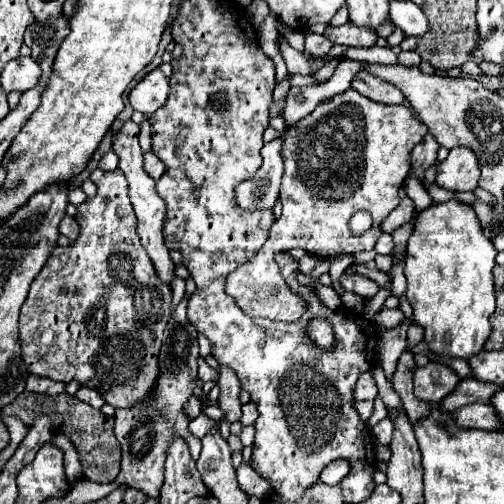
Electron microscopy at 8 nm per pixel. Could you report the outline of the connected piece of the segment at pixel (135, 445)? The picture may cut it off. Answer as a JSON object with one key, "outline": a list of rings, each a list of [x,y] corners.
{"outline":[[[182,298],[174,316],[166,324],[164,344],[160,350],[160,376],[158,386],[154,390],[154,398],[144,406],[116,410],[114,414],[114,434],[122,446],[122,470],[118,474],[118,482],[130,488],[144,492],[150,498],[160,496],[160,488],[164,484],[164,460],[166,460],[166,442],[170,434],[180,434],[188,446],[194,460],[200,456],[200,440],[188,432],[190,418],[184,414],[184,404],[192,396],[192,390],[198,380],[198,340],[196,328],[186,318],[188,300]]]}

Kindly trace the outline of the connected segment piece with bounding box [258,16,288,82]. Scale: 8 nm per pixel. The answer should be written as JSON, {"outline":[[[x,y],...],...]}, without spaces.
{"outline":[[[268,16],[260,30],[258,30],[258,42],[260,42],[260,48],[274,60],[276,64],[276,80],[280,82],[288,70],[286,70],[286,64],[284,64],[284,58],[280,56],[280,50],[278,50],[278,38],[280,38],[280,32],[278,32],[278,20],[274,16]]]}

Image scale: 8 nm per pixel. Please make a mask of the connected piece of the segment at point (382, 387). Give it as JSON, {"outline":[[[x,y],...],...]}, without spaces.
{"outline":[[[378,364],[378,366],[374,366],[374,368],[372,368],[372,374],[374,374],[376,388],[378,388],[378,394],[380,394],[380,398],[384,400],[384,404],[386,404],[388,408],[398,408],[400,412],[404,412],[404,408],[402,408],[402,402],[400,402],[400,396],[398,396],[398,394],[392,390],[390,382],[386,380],[384,368]]]}

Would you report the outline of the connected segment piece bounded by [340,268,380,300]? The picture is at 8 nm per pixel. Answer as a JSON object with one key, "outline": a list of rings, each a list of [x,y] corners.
{"outline":[[[350,268],[342,272],[342,276],[340,276],[340,286],[342,286],[344,290],[348,290],[348,292],[354,292],[354,294],[366,298],[366,300],[372,298],[372,296],[376,296],[378,290],[380,290],[380,286],[378,286],[374,280],[366,278],[366,276],[362,276],[362,274],[356,274],[356,272],[350,270]]]}

